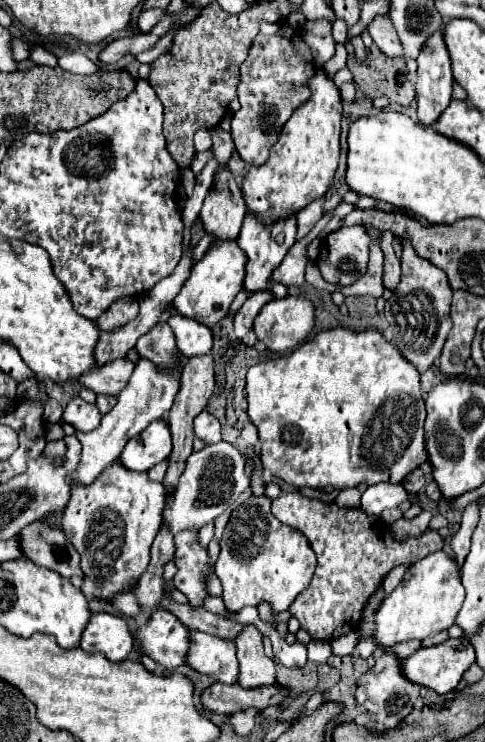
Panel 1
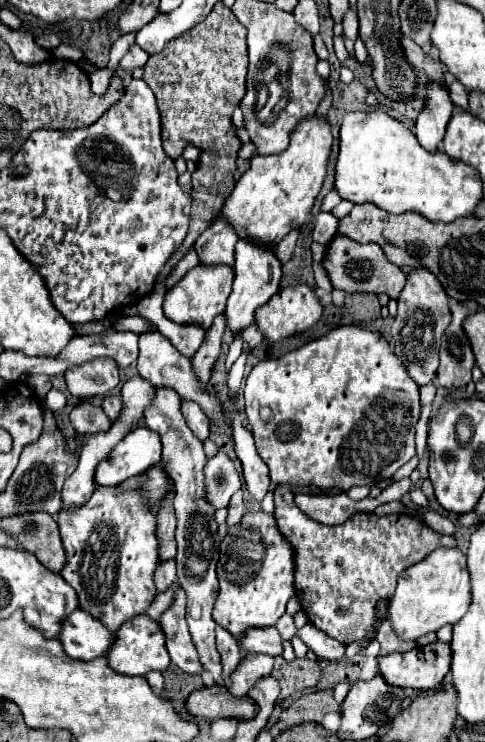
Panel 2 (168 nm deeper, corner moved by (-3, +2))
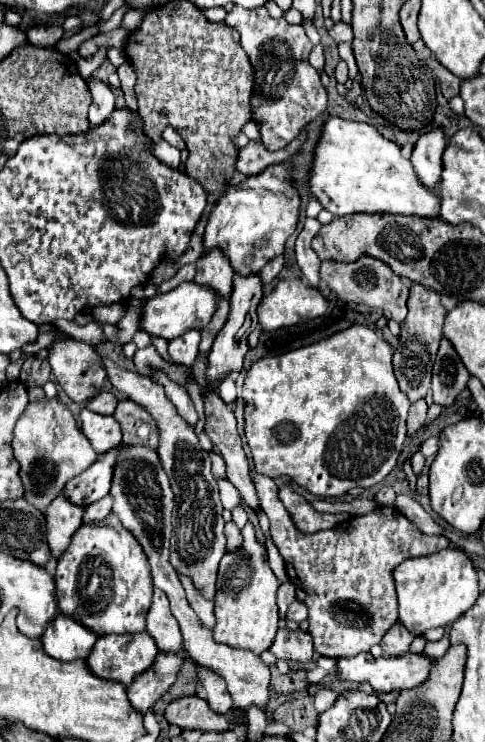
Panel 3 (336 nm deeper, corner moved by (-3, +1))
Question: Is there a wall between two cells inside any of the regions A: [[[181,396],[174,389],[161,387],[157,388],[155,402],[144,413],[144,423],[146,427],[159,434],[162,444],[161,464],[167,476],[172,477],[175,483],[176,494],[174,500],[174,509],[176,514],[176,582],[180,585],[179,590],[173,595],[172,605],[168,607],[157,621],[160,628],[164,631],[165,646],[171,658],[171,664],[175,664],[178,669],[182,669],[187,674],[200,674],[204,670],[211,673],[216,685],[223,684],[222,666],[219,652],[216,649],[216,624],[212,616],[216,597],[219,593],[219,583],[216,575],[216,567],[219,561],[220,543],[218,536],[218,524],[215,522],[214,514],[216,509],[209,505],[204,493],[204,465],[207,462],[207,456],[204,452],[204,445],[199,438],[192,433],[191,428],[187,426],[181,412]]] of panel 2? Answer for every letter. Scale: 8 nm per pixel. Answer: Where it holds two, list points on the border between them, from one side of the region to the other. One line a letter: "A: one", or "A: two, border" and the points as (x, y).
A: two, border (180, 588), (186, 596), (185, 618), (188, 631), (198, 652), (199, 662), (204, 669)

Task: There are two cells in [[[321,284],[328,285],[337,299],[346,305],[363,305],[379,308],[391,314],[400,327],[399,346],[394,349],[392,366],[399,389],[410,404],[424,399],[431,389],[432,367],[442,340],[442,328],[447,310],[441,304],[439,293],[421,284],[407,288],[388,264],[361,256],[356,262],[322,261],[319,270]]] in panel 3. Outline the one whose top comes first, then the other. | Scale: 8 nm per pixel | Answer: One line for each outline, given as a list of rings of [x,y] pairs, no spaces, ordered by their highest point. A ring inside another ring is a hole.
[[[361,256],[356,262],[349,263],[332,260],[322,261],[319,275],[321,284],[328,285],[337,296],[336,298],[342,300],[346,305],[364,304],[364,306],[385,310],[399,325],[407,316],[407,299],[410,288],[401,282],[401,277],[395,274],[388,264],[377,258]]]
[[[413,283],[407,299],[408,313],[400,324],[399,346],[394,349],[392,366],[399,389],[410,404],[424,399],[431,389],[432,367],[442,340],[442,328],[447,310],[441,304],[439,293],[421,284]]]

